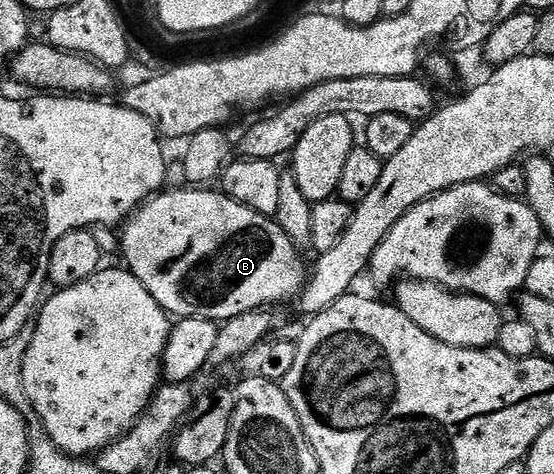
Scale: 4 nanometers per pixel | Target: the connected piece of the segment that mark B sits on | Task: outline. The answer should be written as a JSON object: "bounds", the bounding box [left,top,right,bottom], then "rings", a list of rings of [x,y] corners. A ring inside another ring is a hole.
{"bounds":[121,188,307,324],"rings":[[[169,188],[164,192],[158,192],[144,204],[138,206],[125,219],[123,229],[125,231],[121,234],[121,254],[125,257],[126,263],[124,262],[124,265],[130,274],[134,274],[137,277],[139,284],[143,284],[143,288],[147,288],[147,292],[151,292],[151,296],[155,296],[155,300],[164,308],[166,314],[177,320],[183,318],[206,318],[220,324],[231,320],[231,316],[243,316],[243,312],[248,310],[273,308],[276,302],[285,302],[288,298],[290,300],[296,299],[305,287],[307,262],[305,266],[304,260],[301,259],[302,251],[287,236],[287,232],[283,232],[283,228],[279,228],[276,220],[268,214],[260,214],[235,200],[231,200],[226,194],[220,193],[213,188]]]}

